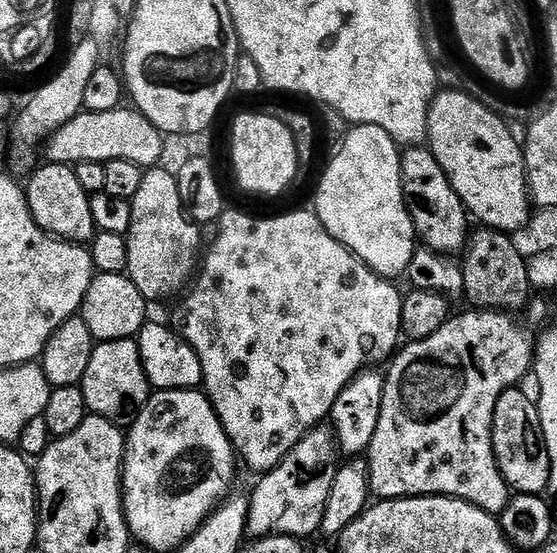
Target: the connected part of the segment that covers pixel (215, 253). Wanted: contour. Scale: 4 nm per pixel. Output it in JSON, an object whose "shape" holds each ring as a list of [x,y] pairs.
{"shape":[[[228,208],[218,219],[219,226],[216,243],[209,248],[208,255],[203,255],[202,265],[198,270],[200,279],[197,280],[192,295],[181,304],[174,326],[201,361],[203,393],[212,401],[212,407],[216,409],[216,415],[220,417],[222,428],[232,441],[232,449],[236,451],[239,461],[243,465],[245,462],[250,469],[257,470],[257,475],[263,476],[288,455],[290,448],[294,448],[294,444],[302,440],[307,430],[321,425],[331,415],[334,400],[338,400],[348,381],[369,365],[368,357],[387,359],[397,349],[396,341],[401,341],[402,338],[400,321],[404,299],[402,290],[396,284],[373,272],[361,258],[357,258],[342,243],[334,240],[334,236],[326,232],[320,218],[311,209],[292,210],[289,214],[278,215],[277,218],[251,218],[240,210]]]}

